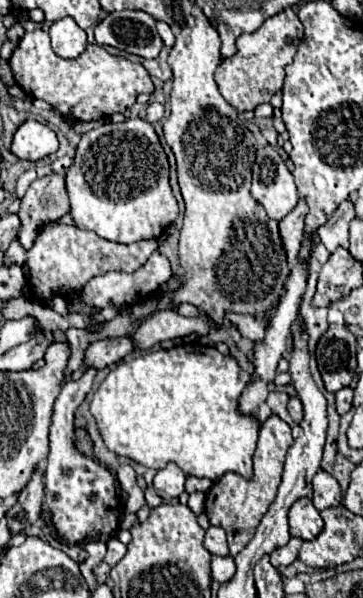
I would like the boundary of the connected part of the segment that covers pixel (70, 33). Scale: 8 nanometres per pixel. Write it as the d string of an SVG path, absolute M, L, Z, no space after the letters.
M69 16L49 26L49 38L55 54L61 58L77 58L87 46L85 30L79 28L77 22Z

